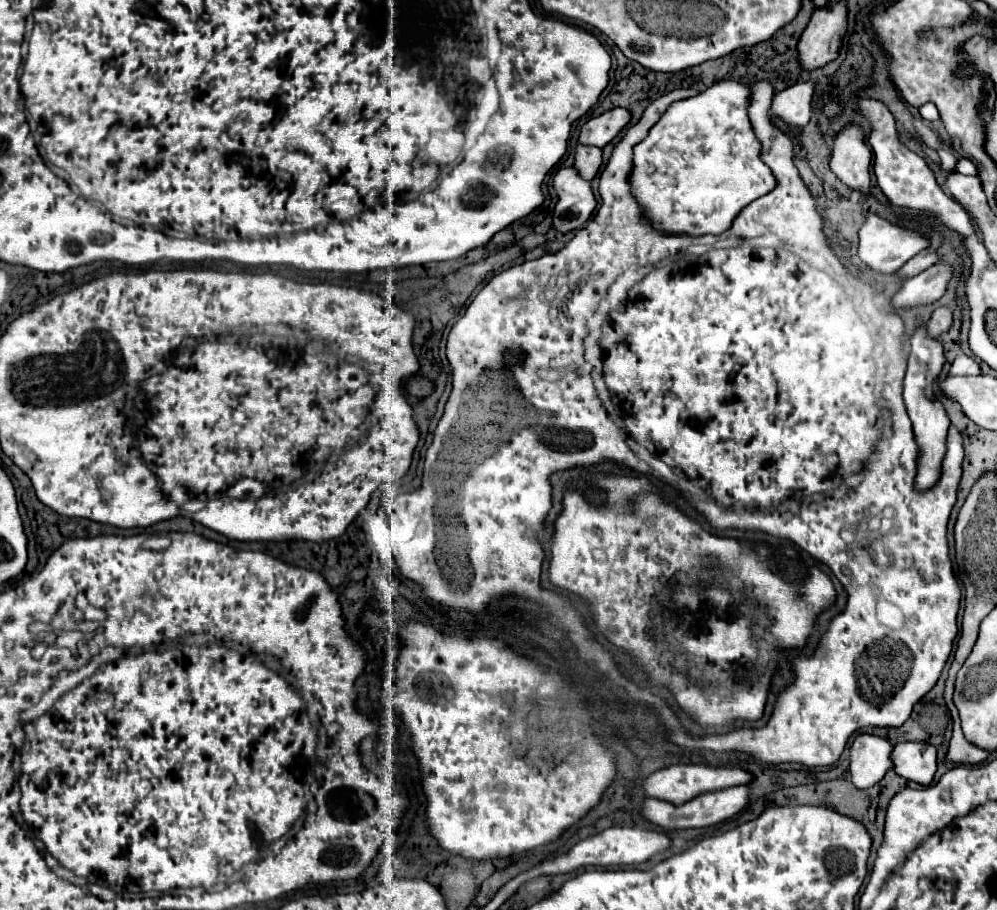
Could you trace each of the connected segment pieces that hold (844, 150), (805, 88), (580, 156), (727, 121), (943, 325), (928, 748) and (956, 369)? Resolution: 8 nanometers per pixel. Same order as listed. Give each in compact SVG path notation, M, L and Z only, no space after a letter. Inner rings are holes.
M847 126L841 130L833 146L829 166L845 186L849 186L853 192L859 192L865 200L871 196L869 164L871 152L863 144L863 130L859 126Z
M813 80L797 82L791 88L777 92L771 102L771 114L781 118L789 126L805 126L811 116Z
M577 146L573 166L579 170L581 178L593 180L601 166L601 150L595 146Z
M735 80L717 82L693 98L675 102L649 130L647 138L633 148L629 186L633 198L639 200L643 216L653 230L659 230L663 234L683 234L691 238L721 234L731 228L733 218L749 202L773 190L775 178L759 158L761 144L757 142L747 118L747 98L747 84Z
M937 308L937 310L931 314L929 322L925 324L929 338L939 338L945 330L949 330L951 322L953 322L951 310L949 310L949 308Z
M899 742L891 752L893 772L917 784L931 784L937 772L937 750L927 742Z
M965 354L957 356L949 368L949 376L969 376L969 374L979 374L979 372L981 372L979 364Z

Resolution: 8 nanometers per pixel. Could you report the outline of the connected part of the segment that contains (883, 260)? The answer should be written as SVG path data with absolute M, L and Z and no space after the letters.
M869 214L865 224L859 230L859 248L857 248L857 256L859 260L869 266L873 272L879 274L893 274L899 266L903 266L907 262L907 258L913 258L915 254L919 254L921 250L927 248L927 238L923 238L917 232L909 232L905 228L899 228L875 214Z

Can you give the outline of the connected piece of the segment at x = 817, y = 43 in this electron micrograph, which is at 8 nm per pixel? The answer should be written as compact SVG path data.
M837 2L831 10L815 10L797 44L801 68L813 72L835 60L841 38L845 36L845 26L847 10L843 2Z

